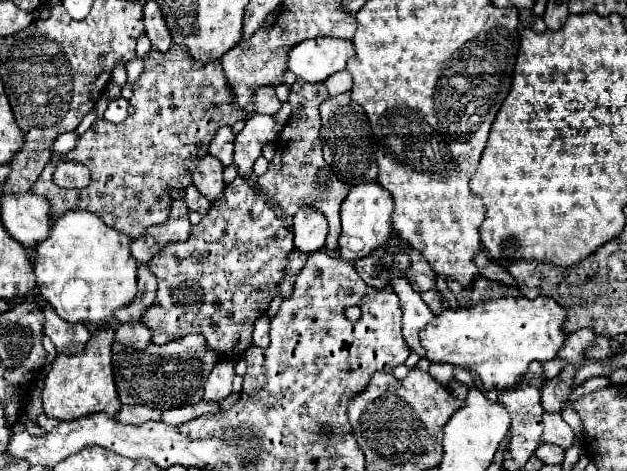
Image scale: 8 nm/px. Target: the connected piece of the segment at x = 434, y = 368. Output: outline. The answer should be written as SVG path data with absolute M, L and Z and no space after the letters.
M431 361L429 365L429 373L435 381L439 381L441 385L447 385L453 379L453 367L449 363L435 363Z

